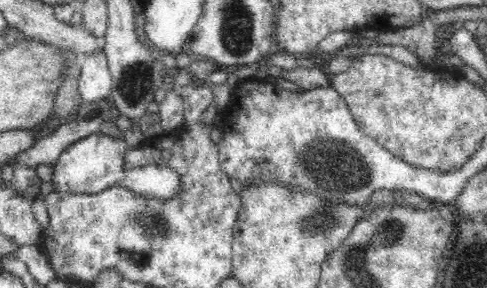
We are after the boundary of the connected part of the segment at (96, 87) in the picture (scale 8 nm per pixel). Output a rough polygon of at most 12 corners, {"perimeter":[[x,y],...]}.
{"perimeter":[[105,48],[82,56],[81,102],[109,97],[112,79]]}

